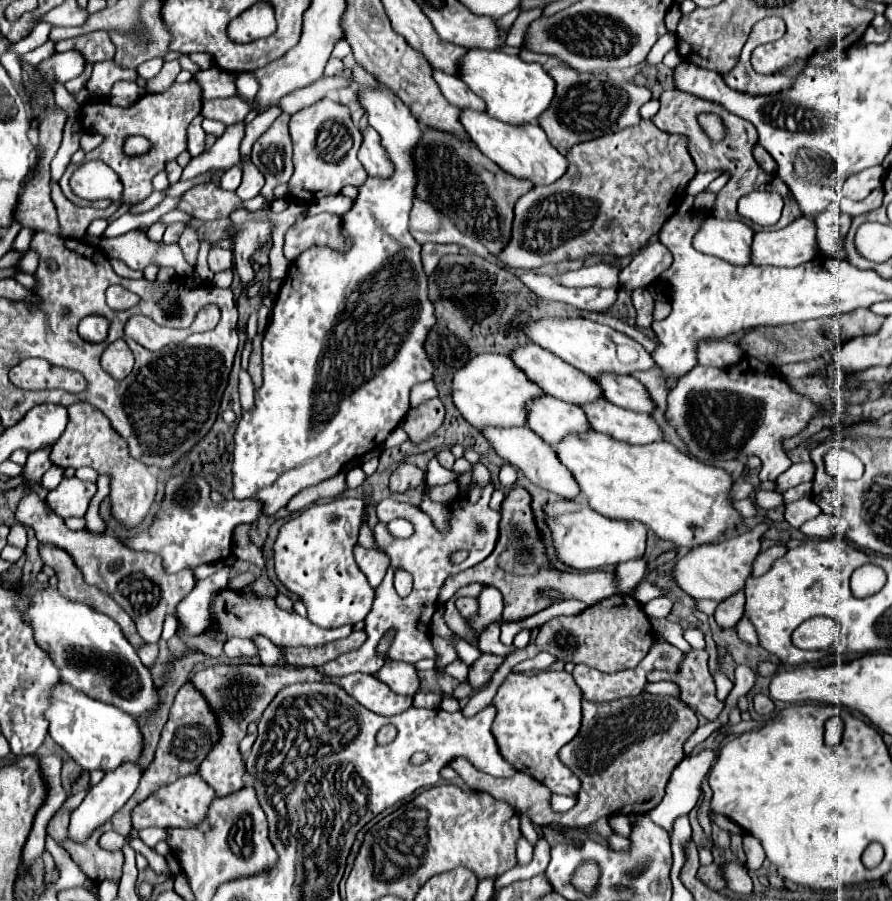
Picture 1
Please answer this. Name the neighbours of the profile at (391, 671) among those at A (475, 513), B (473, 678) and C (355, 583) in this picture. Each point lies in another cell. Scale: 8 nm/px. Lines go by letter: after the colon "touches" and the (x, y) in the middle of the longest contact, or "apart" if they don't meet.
A: touches (400, 661)
B: apart
C: apart

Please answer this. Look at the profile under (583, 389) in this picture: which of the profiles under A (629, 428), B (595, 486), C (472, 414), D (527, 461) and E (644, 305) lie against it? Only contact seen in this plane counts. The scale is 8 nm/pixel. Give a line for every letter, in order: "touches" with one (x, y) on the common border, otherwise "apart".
A: touches (592, 402)
B: apart
C: touches (528, 375)
D: apart
E: apart

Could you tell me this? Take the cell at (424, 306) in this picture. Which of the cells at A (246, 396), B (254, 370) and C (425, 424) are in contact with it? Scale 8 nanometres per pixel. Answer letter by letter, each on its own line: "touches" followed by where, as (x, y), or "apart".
A: touches (253, 402)
B: touches (261, 363)
C: touches (404, 415)

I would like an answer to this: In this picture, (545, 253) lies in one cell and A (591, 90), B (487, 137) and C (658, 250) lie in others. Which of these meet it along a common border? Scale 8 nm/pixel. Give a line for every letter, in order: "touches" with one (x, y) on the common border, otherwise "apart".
A: touches (603, 134)
B: touches (559, 178)
C: touches (643, 246)

